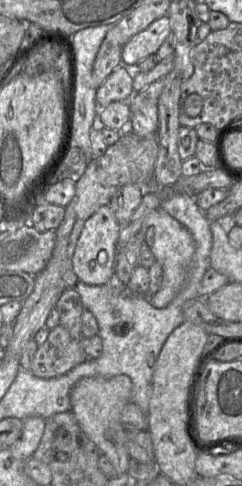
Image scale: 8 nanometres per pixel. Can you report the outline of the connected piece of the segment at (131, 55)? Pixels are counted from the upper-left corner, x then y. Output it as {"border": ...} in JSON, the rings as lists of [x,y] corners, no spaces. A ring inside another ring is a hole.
{"border":[[[167,16],[152,22],[145,30],[133,36],[122,48],[121,60],[125,67],[136,67],[138,63],[155,55],[171,33]]]}

